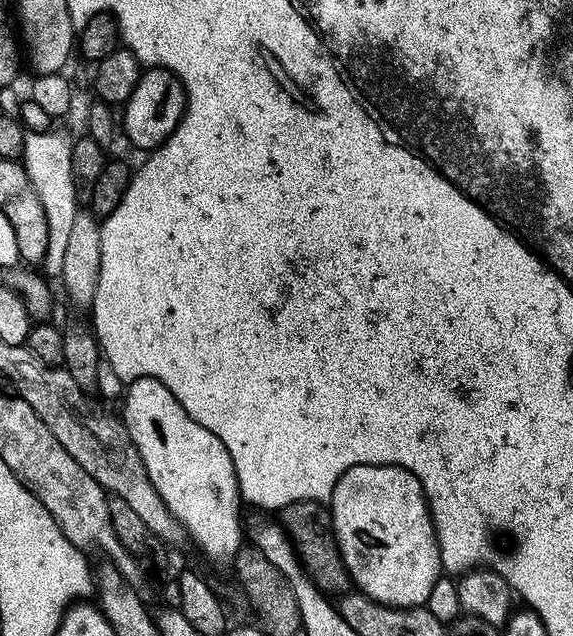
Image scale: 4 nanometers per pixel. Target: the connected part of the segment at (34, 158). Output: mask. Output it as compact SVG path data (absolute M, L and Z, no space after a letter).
M55 131L28 132L25 139L25 151L21 158L21 164L27 168L27 174L33 183L33 191L37 191L37 199L41 199L41 207L45 207L47 254L41 269L51 279L59 277L61 263L65 263L65 247L69 240L69 234L71 234L71 224L81 211L81 205L75 198L77 190L73 179L72 144L72 138L67 138L63 133L55 133Z

